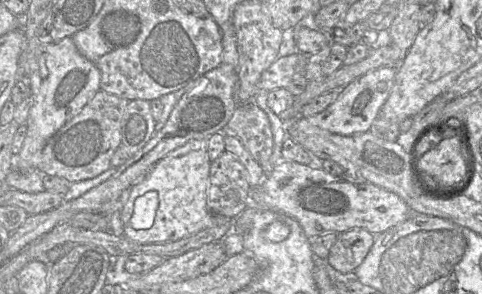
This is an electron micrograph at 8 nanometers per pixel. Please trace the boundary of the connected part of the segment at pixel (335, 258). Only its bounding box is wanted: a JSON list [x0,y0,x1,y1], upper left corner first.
[326,228,375,274]

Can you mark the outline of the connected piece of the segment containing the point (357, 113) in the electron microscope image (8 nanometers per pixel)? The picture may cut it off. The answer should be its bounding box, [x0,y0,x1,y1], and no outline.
[288,66,397,136]

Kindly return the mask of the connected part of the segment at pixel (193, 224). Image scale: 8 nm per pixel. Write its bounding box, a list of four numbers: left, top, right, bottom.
[119,138,214,244]

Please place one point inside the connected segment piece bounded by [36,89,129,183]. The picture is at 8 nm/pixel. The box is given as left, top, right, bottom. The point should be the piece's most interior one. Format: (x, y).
(82, 149)

